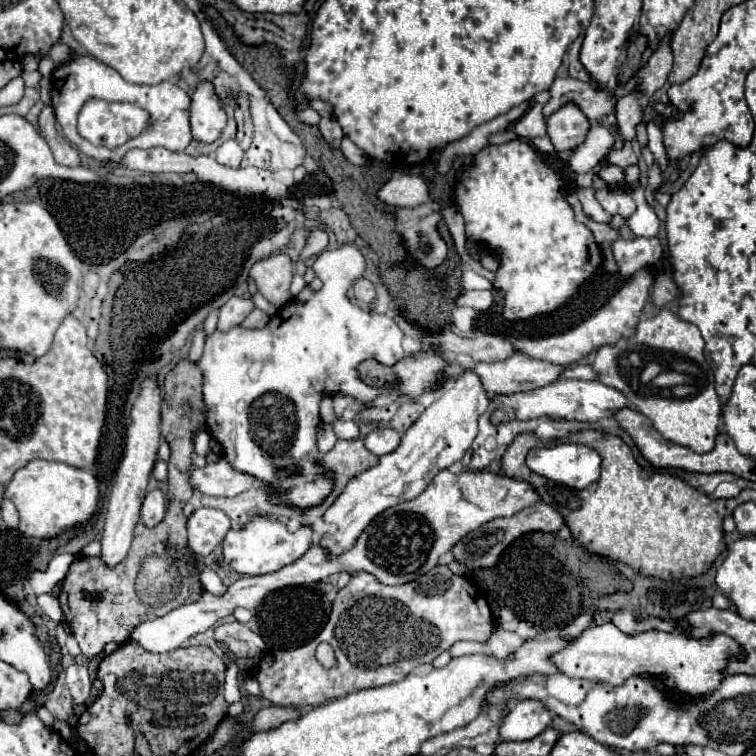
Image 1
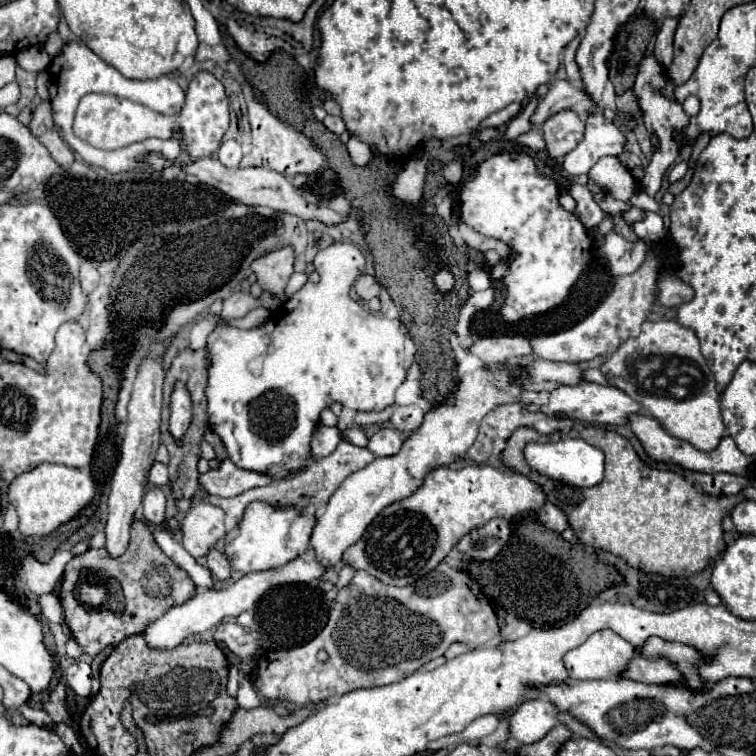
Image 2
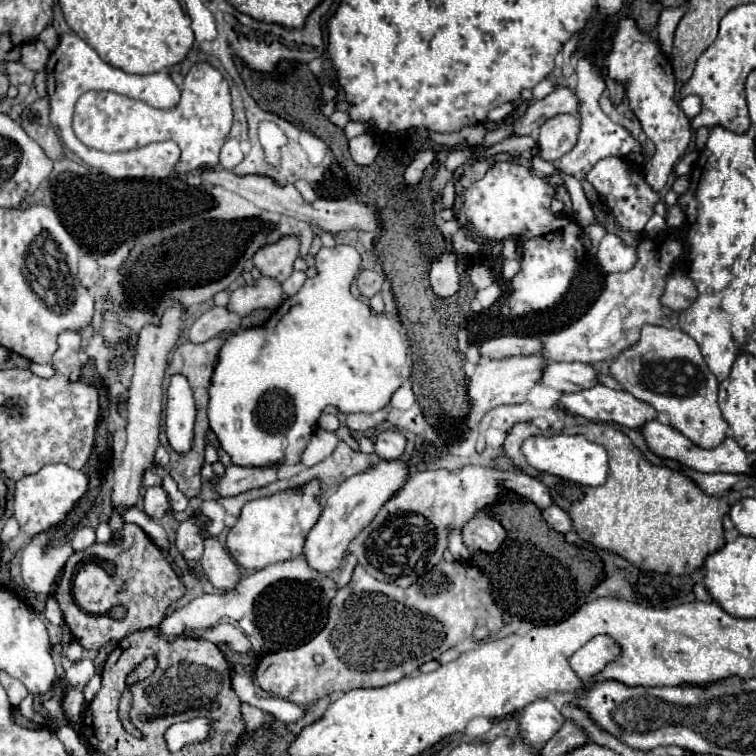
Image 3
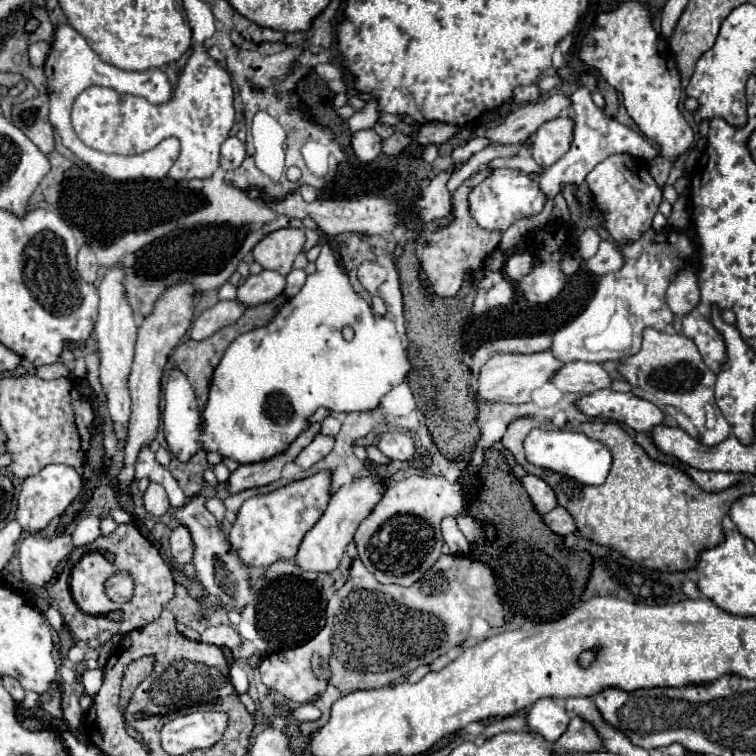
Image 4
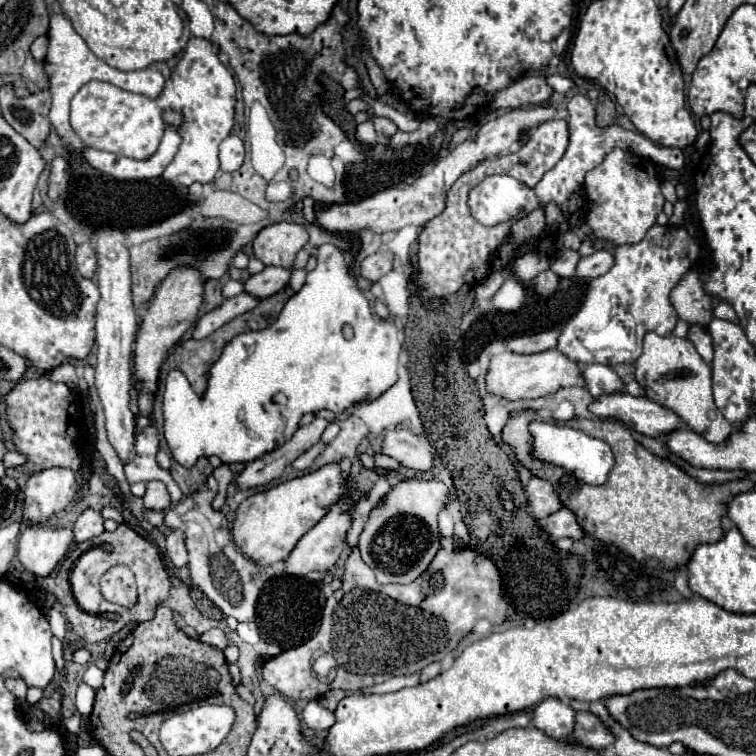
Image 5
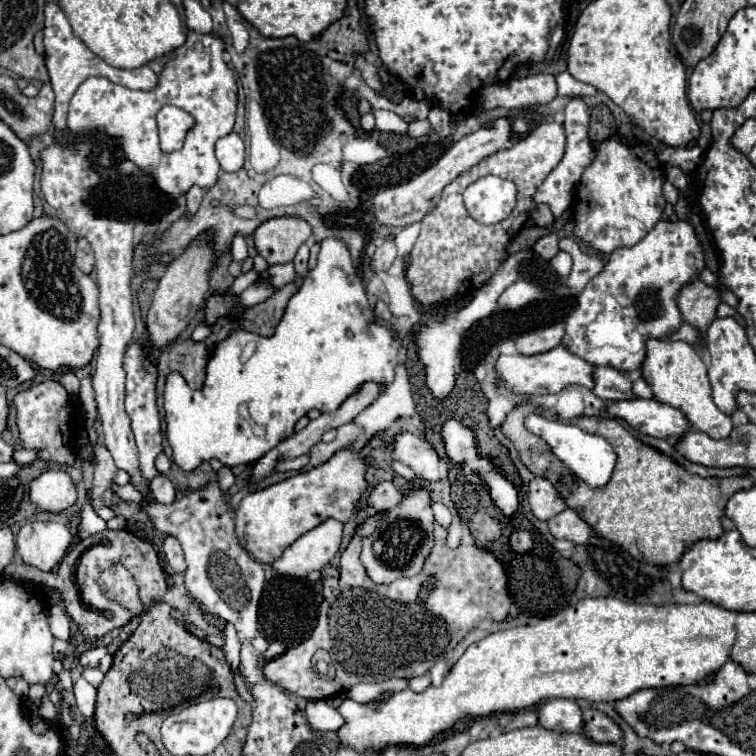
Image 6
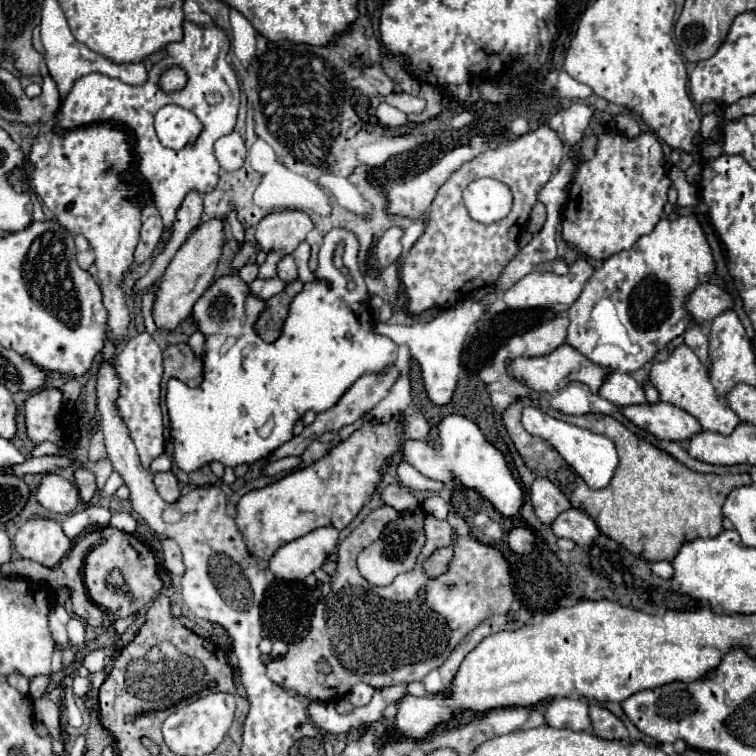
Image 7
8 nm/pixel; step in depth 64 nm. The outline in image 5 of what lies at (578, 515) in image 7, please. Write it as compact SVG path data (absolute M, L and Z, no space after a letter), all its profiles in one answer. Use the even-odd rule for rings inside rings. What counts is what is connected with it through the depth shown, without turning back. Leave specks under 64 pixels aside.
M560 508L558 512L544 518L544 530L550 536L554 536L554 540L558 540L558 538L572 538L572 540L584 538L582 528L578 526L576 518L572 516L572 512L568 508Z

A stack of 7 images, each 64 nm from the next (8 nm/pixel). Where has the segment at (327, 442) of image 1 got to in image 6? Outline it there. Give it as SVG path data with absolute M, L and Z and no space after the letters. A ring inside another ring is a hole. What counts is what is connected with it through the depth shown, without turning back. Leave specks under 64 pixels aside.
M308 454L298 456L298 458L292 458L292 460L284 460L284 462L280 462L280 464L276 466L276 470L278 470L278 472L286 472L286 470L298 472L298 470L302 470L302 468L308 464L308 460L310 460Z

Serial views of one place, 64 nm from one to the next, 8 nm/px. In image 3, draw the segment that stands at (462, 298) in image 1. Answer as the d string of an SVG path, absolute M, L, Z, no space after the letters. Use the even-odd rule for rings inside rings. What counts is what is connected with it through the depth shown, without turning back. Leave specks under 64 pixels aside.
M492 284L490 288L480 290L480 292L476 294L476 298L478 298L478 302L480 302L484 308L490 308L490 306L500 298L500 294L502 294L500 286L498 286L498 284Z

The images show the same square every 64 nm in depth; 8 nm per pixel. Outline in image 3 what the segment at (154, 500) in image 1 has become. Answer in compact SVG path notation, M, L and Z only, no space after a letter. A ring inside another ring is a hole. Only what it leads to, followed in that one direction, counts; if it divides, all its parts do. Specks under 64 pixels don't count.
M152 486L152 488L146 488L146 494L144 494L144 512L154 518L154 520L160 520L168 510L168 498L166 498L166 492L162 486Z

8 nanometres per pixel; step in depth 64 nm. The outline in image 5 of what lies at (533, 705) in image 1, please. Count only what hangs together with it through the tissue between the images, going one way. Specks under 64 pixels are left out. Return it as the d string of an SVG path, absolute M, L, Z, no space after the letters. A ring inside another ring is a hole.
M546 698L542 700L534 712L532 712L532 724L540 728L544 734L548 734L554 740L562 740L572 734L576 712L568 708L568 702L562 702L558 698Z

